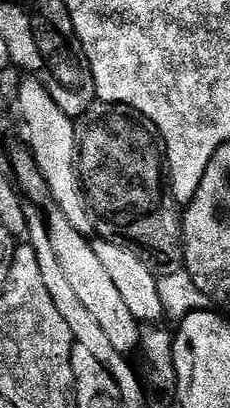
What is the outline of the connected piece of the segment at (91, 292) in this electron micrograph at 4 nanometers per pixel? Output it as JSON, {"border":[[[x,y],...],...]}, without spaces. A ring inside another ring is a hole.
{"border":[[[54,211],[52,213],[48,217],[50,238],[61,269],[64,270],[71,287],[76,290],[80,303],[84,303],[84,308],[95,317],[96,323],[100,323],[104,335],[108,335],[112,347],[116,347],[116,351],[120,351],[124,355],[130,355],[130,352],[133,349],[135,352],[140,345],[140,323],[134,318],[132,311],[128,311],[120,290],[112,283],[108,271],[101,265],[91,238],[76,231],[76,227],[72,227],[72,223],[68,223],[68,219],[62,212]]]}

